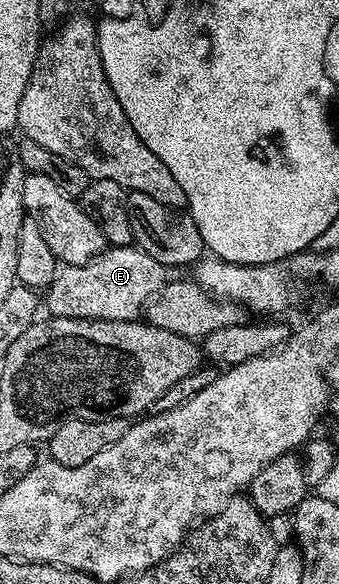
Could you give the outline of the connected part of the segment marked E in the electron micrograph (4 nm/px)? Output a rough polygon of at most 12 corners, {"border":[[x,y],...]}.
{"border":[[137,246],[63,265],[55,318],[132,322],[168,281]]}

